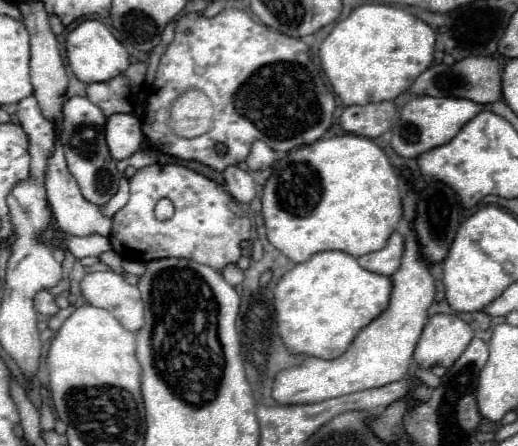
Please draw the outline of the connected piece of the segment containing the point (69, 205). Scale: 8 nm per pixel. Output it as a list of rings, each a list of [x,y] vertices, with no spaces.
[[[56,143],[54,155],[48,159],[48,173],[46,173],[46,189],[48,189],[48,201],[56,219],[56,227],[62,229],[66,235],[74,235],[74,237],[88,237],[88,235],[110,235],[112,229],[112,219],[102,215],[102,207],[94,205],[90,201],[84,199],[84,195],[78,189],[78,183],[74,181],[74,177],[70,175],[68,167],[66,167],[66,159],[64,159],[64,151],[62,145]]]

